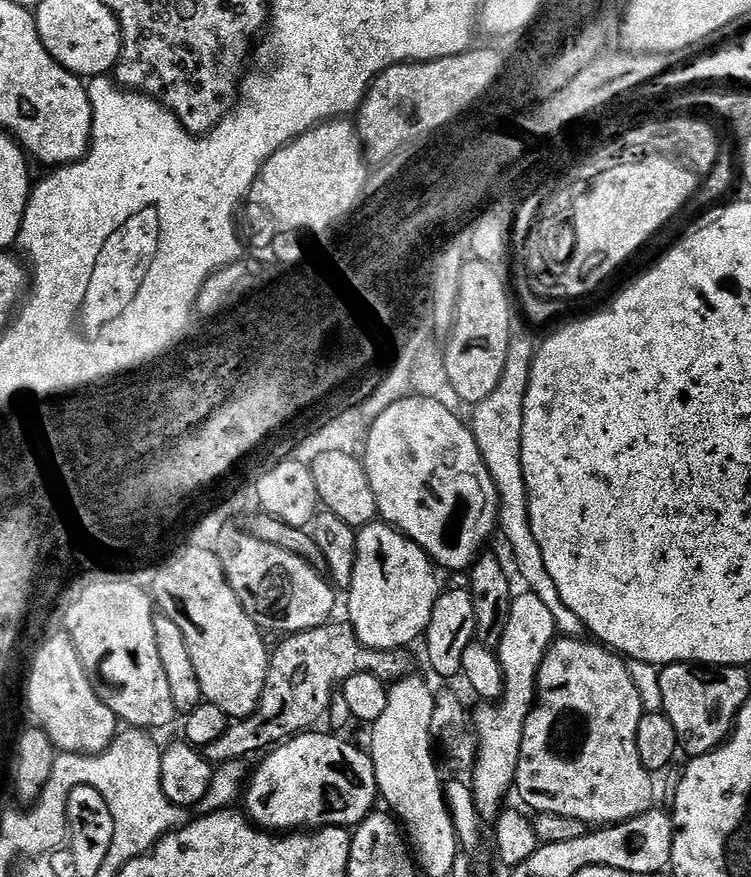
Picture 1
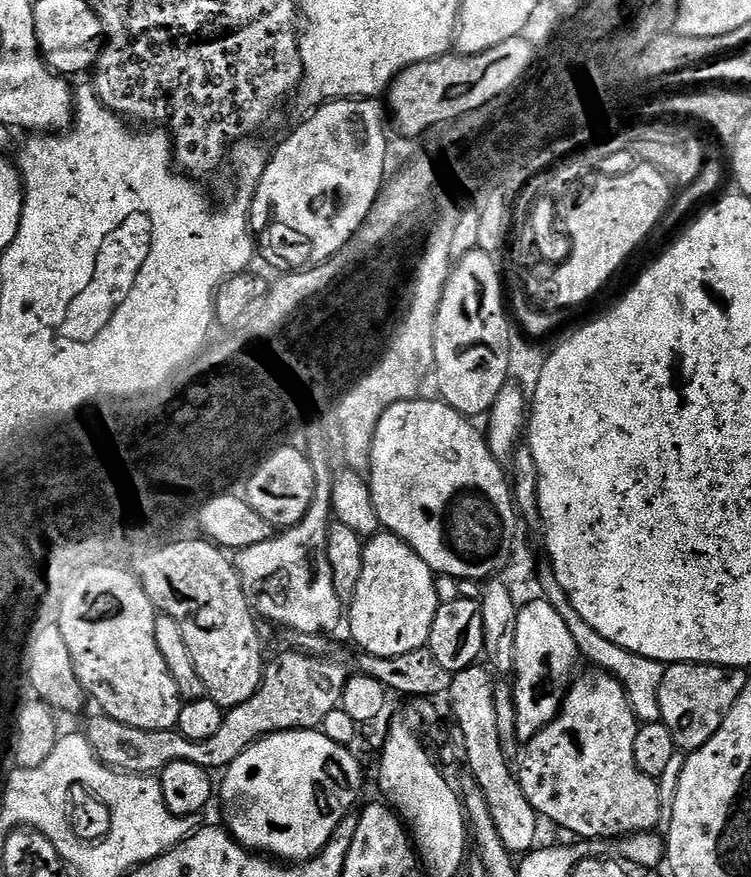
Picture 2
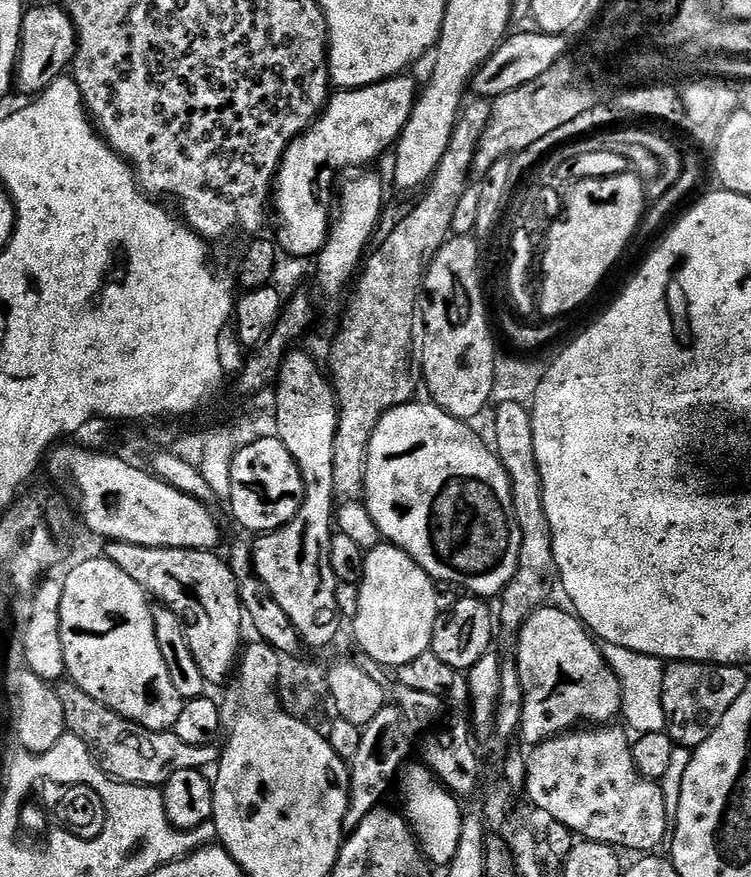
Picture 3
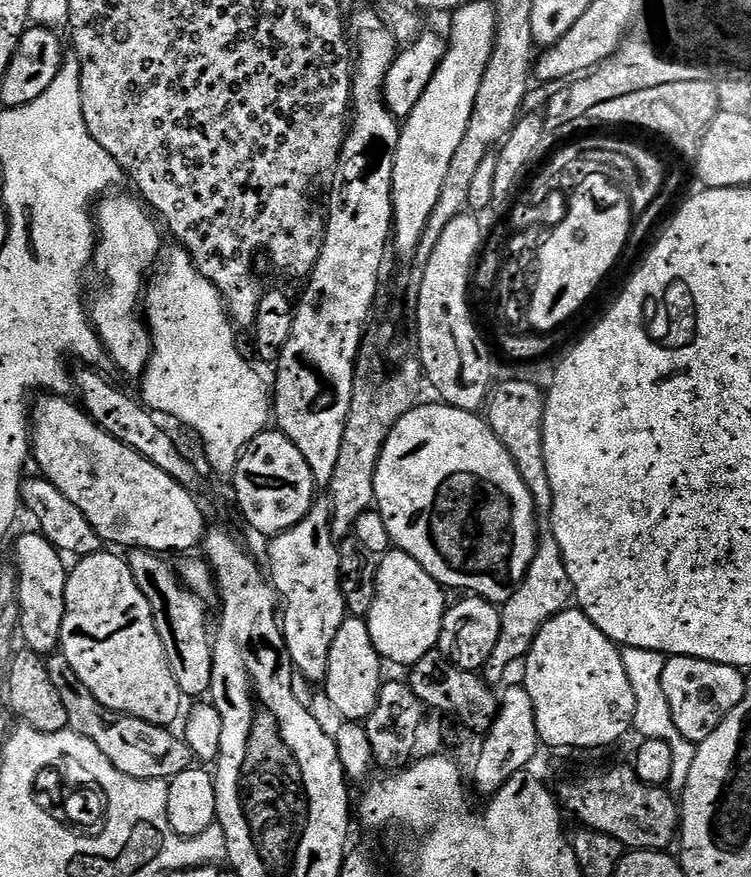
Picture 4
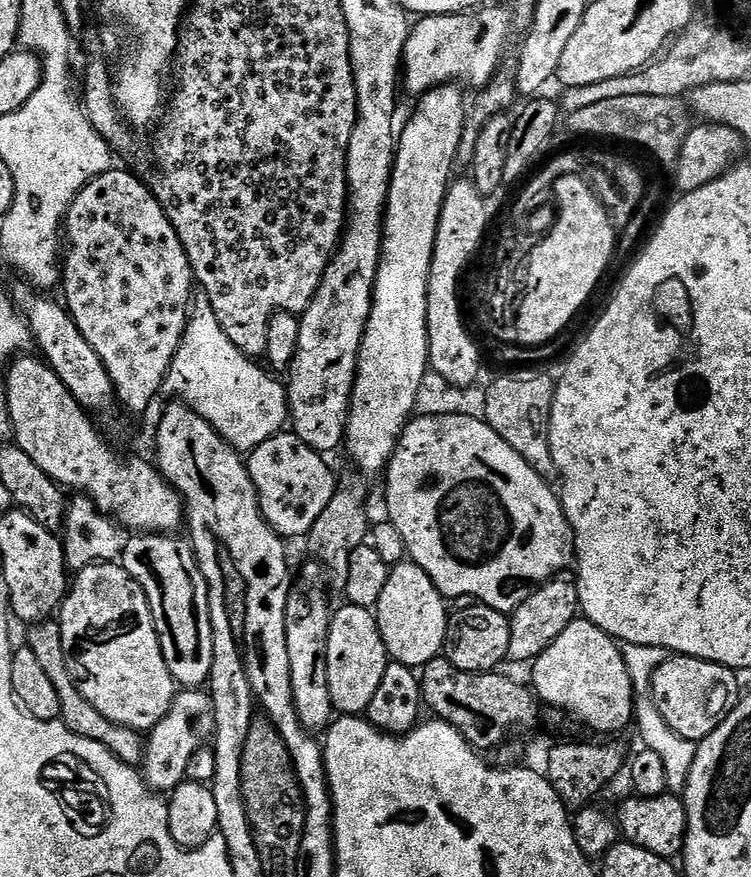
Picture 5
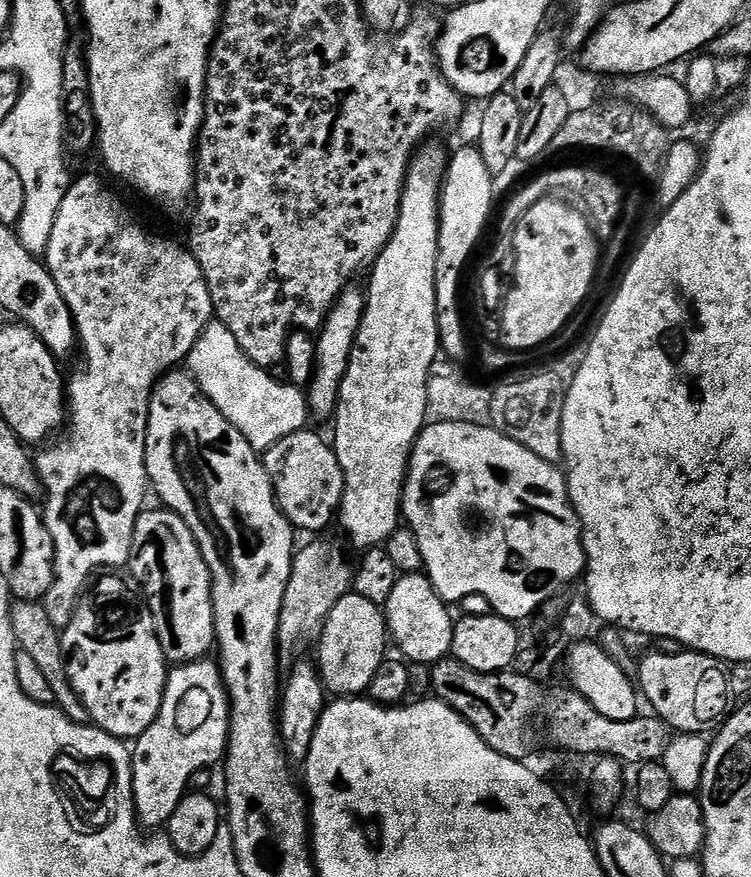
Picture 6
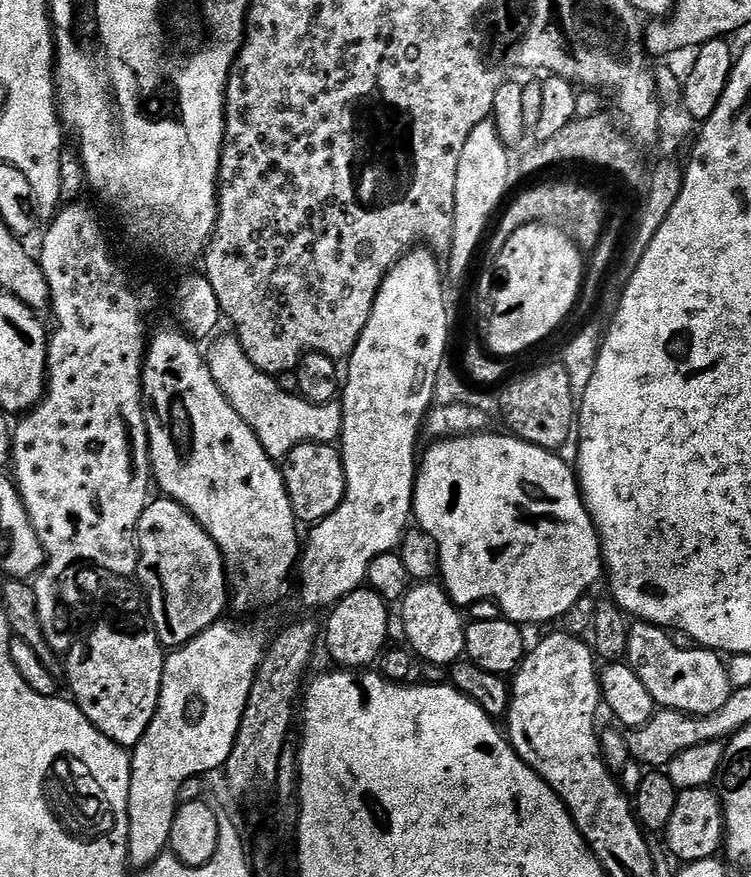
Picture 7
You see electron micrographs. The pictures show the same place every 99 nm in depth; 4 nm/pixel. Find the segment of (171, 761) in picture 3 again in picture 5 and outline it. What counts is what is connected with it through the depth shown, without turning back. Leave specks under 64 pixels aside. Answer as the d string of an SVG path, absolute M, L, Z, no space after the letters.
M41 622L31 625L27 631L26 646L30 650L34 650L34 655L37 656L38 663L42 666L42 671L50 677L54 690L58 690L58 698L62 698L60 719L64 721L64 725L78 736L102 742L124 764L132 767L141 765L146 751L143 735L136 729L122 727L120 724L110 722L110 718L106 718L106 714L100 714L90 702L86 702L82 690L78 690L76 679L72 677L66 666L66 650L62 650L62 634L59 623Z

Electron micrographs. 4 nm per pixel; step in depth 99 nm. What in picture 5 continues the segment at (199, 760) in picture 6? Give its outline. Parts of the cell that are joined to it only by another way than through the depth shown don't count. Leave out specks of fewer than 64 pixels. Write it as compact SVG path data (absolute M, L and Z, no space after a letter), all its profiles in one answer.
M204 690L181 691L166 718L162 718L162 722L158 722L147 737L142 775L148 787L161 794L168 794L184 783L190 758L213 739L215 730L216 705L211 695Z

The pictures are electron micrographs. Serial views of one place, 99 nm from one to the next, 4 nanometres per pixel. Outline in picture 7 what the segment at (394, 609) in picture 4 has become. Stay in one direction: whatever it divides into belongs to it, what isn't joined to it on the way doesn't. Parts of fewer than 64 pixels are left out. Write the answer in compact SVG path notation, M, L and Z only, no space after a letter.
M420 582L409 588L402 601L404 632L408 635L407 647L421 661L451 666L465 655L464 630L466 620L460 617L461 609L453 604L451 596L436 582Z

